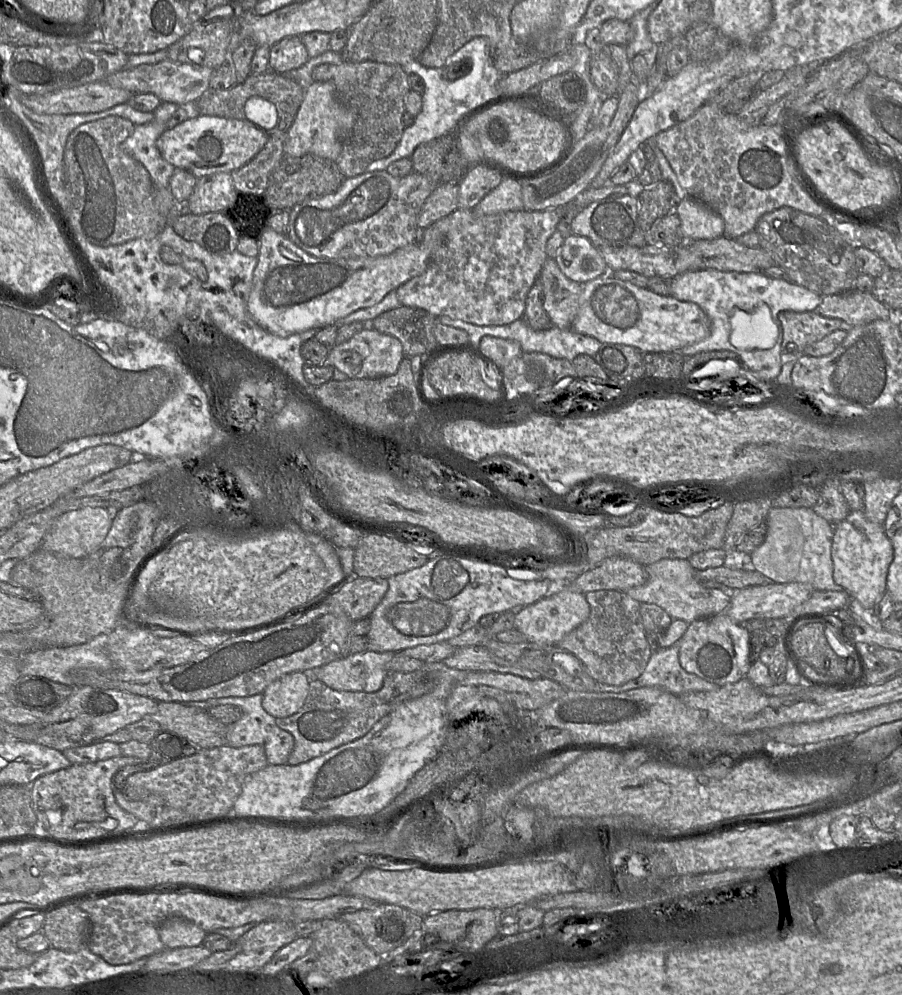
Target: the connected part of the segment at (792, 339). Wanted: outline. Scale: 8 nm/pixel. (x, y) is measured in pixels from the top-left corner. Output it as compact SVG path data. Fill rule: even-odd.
M782 311L778 314L782 329L781 352L787 355L803 356L803 350L823 339L828 334L846 327L837 318L827 318L817 311Z

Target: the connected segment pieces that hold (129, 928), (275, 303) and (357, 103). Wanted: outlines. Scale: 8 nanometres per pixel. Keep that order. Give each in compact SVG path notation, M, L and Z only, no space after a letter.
M193 890L171 894L117 895L85 900L79 903L79 907L90 917L88 949L114 965L128 964L164 950L166 947L159 937L159 926L169 917L183 917L206 933L279 918L276 898L230 900Z
M263 224L250 233L259 241L259 254L247 302L248 311L262 328L280 337L312 328L323 328L354 311L377 304L390 291L422 274L431 257L430 247L424 246L420 239L391 254L379 257L317 258L295 245L285 234L279 234Z
M374 61L321 64L313 69L313 81L332 82L339 100L354 114L354 127L337 159L347 178L366 173L371 163L388 157L398 146L405 129L405 97L411 90L408 77L400 65Z

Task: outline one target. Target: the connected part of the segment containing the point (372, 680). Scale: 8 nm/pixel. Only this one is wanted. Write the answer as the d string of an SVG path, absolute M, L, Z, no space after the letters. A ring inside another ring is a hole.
M366 650L349 654L321 667L311 669L312 680L320 680L338 691L376 692L381 689L387 663L396 652Z

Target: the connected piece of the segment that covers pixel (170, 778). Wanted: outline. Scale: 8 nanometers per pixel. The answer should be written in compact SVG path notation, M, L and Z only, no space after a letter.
M259 744L233 747L223 745L220 747L201 749L198 753L173 760L151 770L139 771L127 779L129 786L142 787L151 793L159 793L166 799L166 804L187 812L191 820L212 818L229 813L242 791L245 778L268 765L264 748Z

